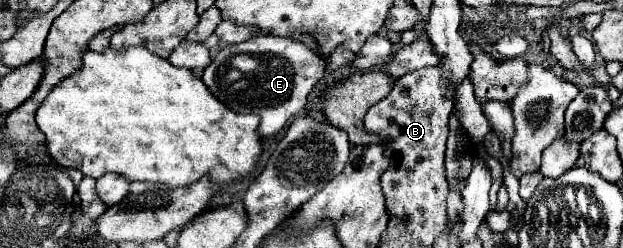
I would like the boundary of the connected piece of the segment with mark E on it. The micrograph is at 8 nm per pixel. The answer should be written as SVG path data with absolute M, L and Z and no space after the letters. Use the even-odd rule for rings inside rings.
M258 34L246 42L222 48L216 54L216 58L210 62L210 66L204 68L202 82L228 108L242 114L248 114L248 112L258 114L262 118L260 136L266 138L266 136L278 134L292 116L304 112L306 96L316 86L316 82L324 76L324 68L326 68L324 58L320 58L308 46L294 42L290 38ZM236 54L250 54L258 58L262 62L262 68L254 72L246 72L246 74L238 72L230 64L232 56Z

